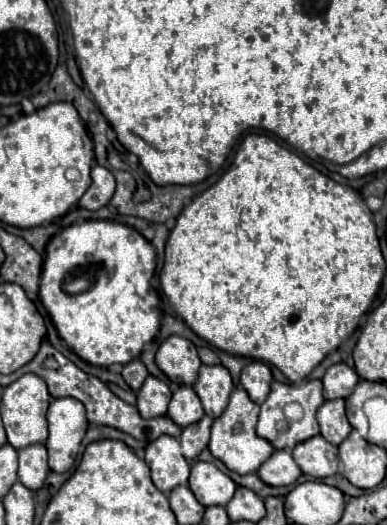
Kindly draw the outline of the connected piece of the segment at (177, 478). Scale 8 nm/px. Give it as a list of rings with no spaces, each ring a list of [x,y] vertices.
[[[160,436],[158,440],[150,442],[146,446],[144,462],[152,472],[152,482],[164,494],[188,482],[190,466],[180,452],[178,440],[172,436]]]

